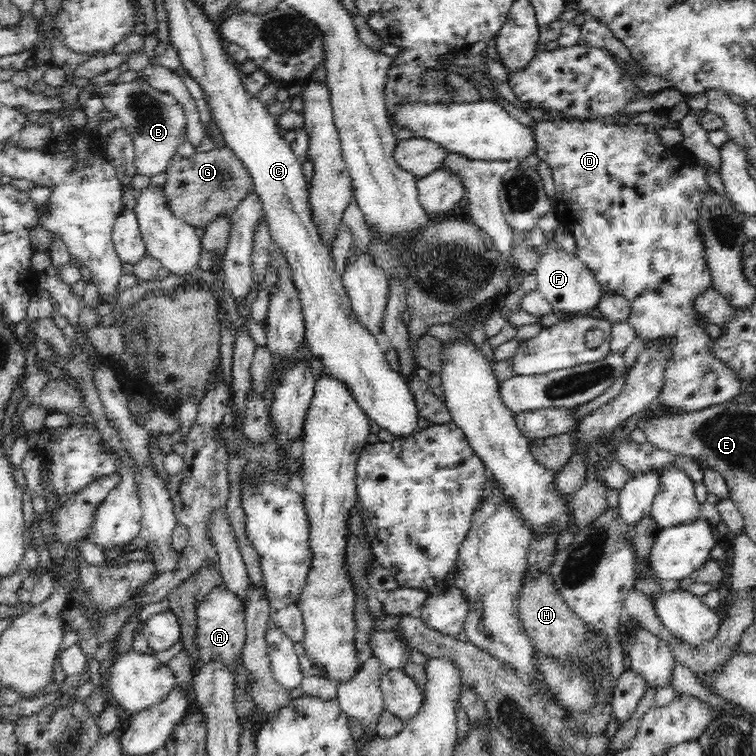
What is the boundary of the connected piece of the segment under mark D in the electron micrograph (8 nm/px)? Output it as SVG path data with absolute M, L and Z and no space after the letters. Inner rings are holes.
M562 118L553 121L534 120L534 124L536 124L534 138L538 146L536 155L539 159L548 163L550 169L552 169L552 178L556 187L556 197L552 201L552 204L557 218L571 231L575 238L577 246L576 258L580 259L594 274L595 280L602 287L602 292L619 294L625 296L630 301L631 311L627 318L627 324L631 326L631 330L633 330L635 336L640 336L642 344L664 340L666 336L674 338L674 348L670 348L670 358L663 370L661 391L656 397L654 408L656 410L668 410L668 412L674 410L674 412L694 413L719 406L719 404L725 405L727 402L732 402L740 394L742 381L738 379L738 374L730 369L730 365L722 361L722 359L718 359L714 355L714 350L710 349L711 335L702 328L702 324L698 320L700 312L694 307L694 298L697 298L700 294L704 294L706 290L713 288L712 274L707 264L706 253L704 253L704 239L702 239L702 233L700 233L700 227L698 227L698 216L700 216L699 211L702 207L704 196L706 196L708 190L712 190L712 186L708 184L708 170L700 168L696 164L696 160L694 160L695 156L683 145L672 146L672 148L668 146L667 148L658 137L655 128L645 125L615 126L614 122L603 124L598 120L568 120Z

